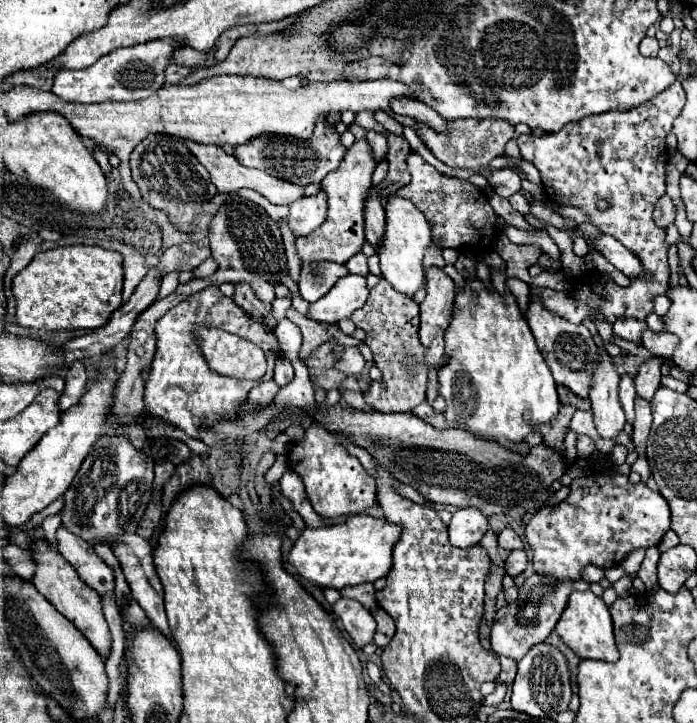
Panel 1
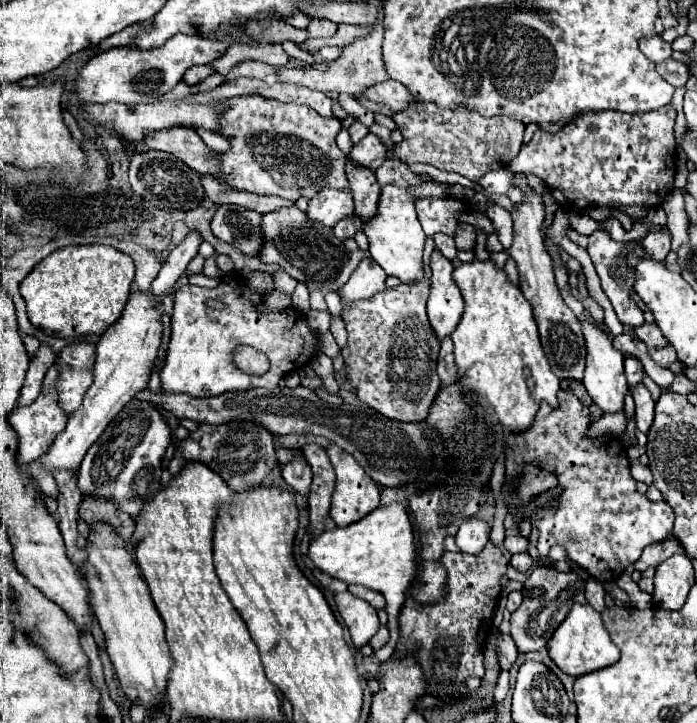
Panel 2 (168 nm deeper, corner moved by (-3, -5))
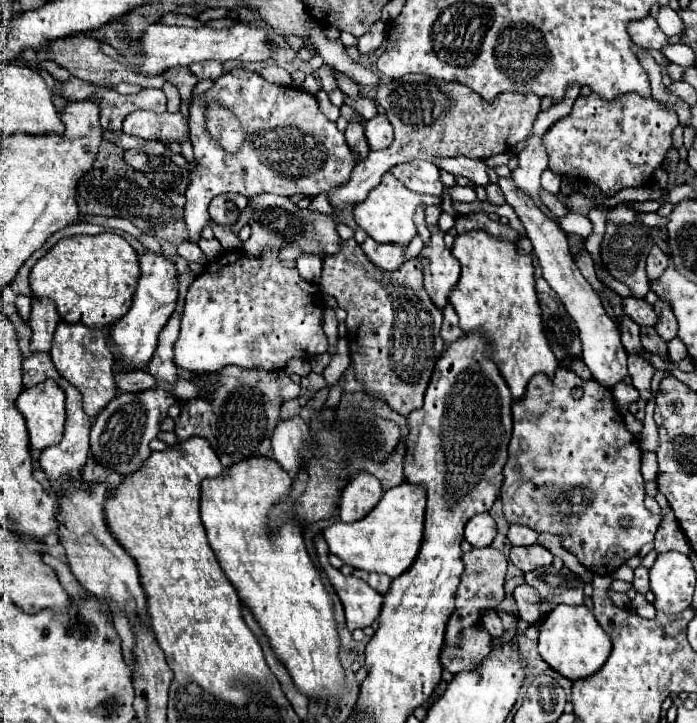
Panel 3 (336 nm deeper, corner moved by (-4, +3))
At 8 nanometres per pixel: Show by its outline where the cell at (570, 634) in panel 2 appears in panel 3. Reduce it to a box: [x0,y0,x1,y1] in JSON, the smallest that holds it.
[539,604,613,680]

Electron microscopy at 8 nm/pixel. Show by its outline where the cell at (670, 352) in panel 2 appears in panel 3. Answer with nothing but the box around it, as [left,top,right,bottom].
[655,300,677,342]

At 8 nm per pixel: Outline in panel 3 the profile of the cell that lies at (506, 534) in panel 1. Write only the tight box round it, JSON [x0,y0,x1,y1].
[507,524,537,546]

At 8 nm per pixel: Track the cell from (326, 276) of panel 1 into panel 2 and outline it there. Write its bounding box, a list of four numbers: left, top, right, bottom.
[258,206,366,310]

